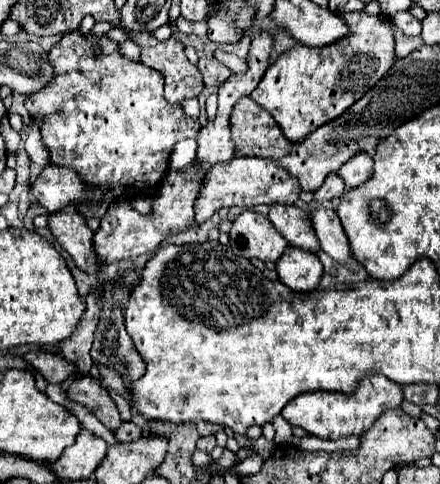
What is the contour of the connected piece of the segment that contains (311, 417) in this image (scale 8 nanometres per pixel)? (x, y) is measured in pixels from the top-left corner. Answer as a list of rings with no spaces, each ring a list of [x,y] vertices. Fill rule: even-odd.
[[[383,374],[367,376],[359,382],[353,394],[343,392],[305,392],[295,396],[283,410],[281,416],[291,424],[303,428],[307,434],[313,434],[323,440],[339,440],[353,434],[365,434],[373,422],[387,408],[401,408],[403,388]]]

